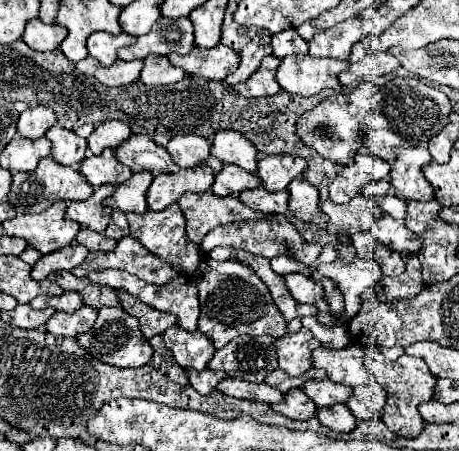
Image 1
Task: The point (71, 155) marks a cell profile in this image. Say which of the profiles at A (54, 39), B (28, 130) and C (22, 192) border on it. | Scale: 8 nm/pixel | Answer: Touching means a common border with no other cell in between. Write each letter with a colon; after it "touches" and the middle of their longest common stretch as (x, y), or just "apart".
A: apart
B: touches (50, 127)
C: touches (62, 164)

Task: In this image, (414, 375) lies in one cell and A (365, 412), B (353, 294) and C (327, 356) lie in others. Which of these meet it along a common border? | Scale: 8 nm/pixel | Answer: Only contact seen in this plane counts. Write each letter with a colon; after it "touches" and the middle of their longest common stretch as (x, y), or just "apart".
A: touches (385, 401)
B: apart
C: touches (364, 364)

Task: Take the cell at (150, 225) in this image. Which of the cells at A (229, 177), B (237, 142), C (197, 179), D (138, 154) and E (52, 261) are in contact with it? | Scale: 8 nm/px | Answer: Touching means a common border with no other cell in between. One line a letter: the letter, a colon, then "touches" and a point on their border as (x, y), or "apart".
A: apart
B: apart
C: touches (161, 210)
D: apart
E: apart

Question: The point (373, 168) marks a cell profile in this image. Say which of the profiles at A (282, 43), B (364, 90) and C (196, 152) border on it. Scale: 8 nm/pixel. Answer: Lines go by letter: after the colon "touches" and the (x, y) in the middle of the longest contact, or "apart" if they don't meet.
A: apart
B: touches (353, 158)
C: apart

